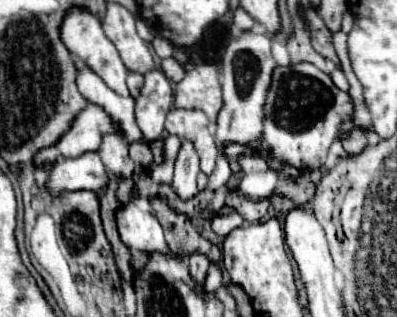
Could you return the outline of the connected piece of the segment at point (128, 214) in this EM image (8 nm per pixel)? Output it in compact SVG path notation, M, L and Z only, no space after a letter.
M134 201L118 209L116 221L118 221L120 237L126 247L136 249L140 253L148 253L148 255L150 253L172 253L164 239L164 231L158 219L140 211Z

